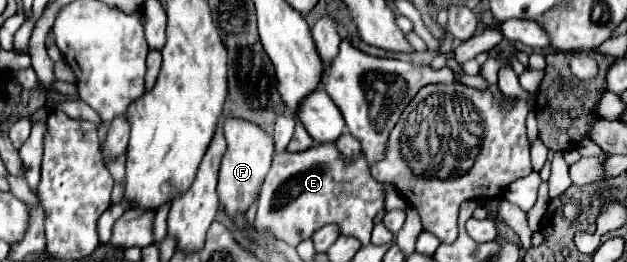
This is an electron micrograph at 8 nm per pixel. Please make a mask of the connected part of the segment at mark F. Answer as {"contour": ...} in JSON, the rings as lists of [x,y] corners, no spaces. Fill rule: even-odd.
{"contour":[[[224,121],[224,137],[228,143],[228,149],[222,157],[220,165],[220,179],[218,179],[218,197],[224,207],[224,213],[232,219],[238,213],[246,213],[248,207],[256,201],[260,187],[264,183],[264,177],[270,169],[272,155],[274,155],[274,143],[272,137],[264,135],[262,129],[256,129],[256,125],[248,125],[248,121]]]}

